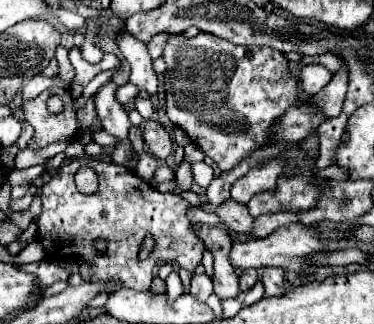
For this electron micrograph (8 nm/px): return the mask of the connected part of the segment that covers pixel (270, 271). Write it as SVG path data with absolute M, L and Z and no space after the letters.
M264 268L262 270L262 284L266 288L266 296L280 296L284 294L284 270L282 268Z

